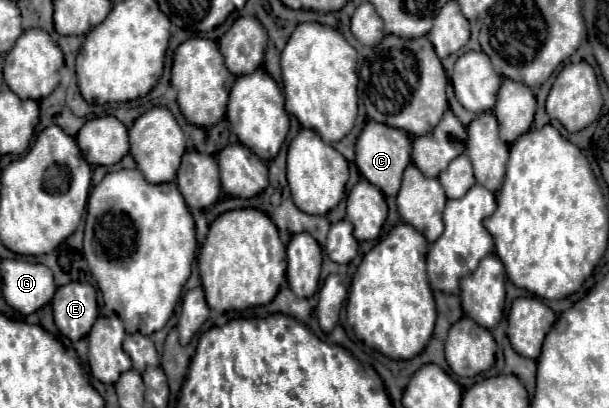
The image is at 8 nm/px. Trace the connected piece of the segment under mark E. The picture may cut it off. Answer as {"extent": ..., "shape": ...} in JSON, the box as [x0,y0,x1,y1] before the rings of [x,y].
{"extent":[52,281,98,341],"shape":[[[78,281],[62,285],[52,299],[52,309],[54,323],[60,333],[70,341],[78,341],[88,335],[92,323],[98,317],[96,289],[88,283]]]}

